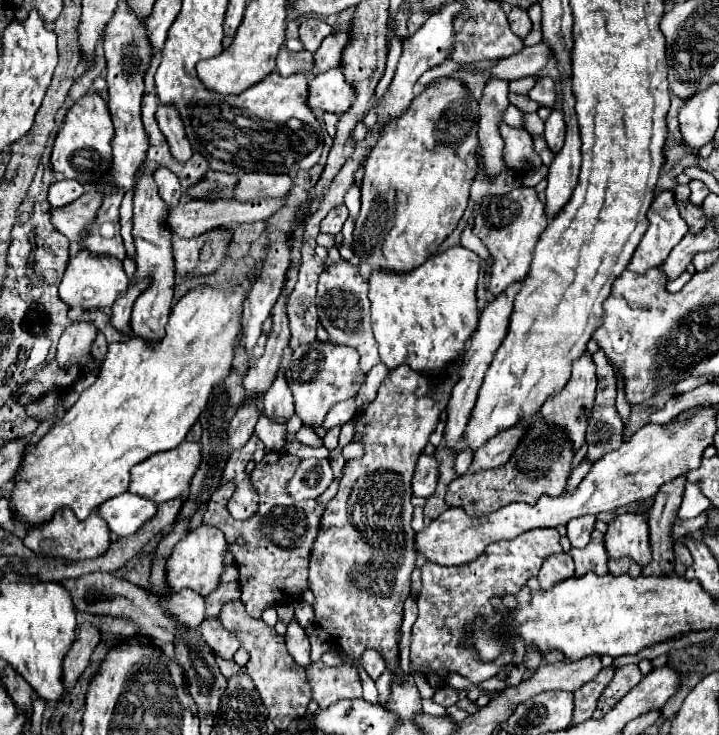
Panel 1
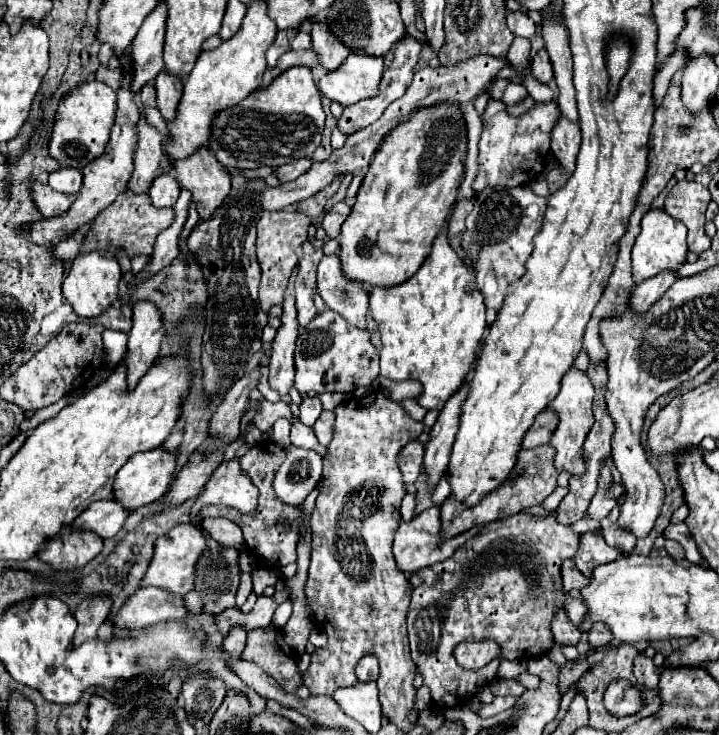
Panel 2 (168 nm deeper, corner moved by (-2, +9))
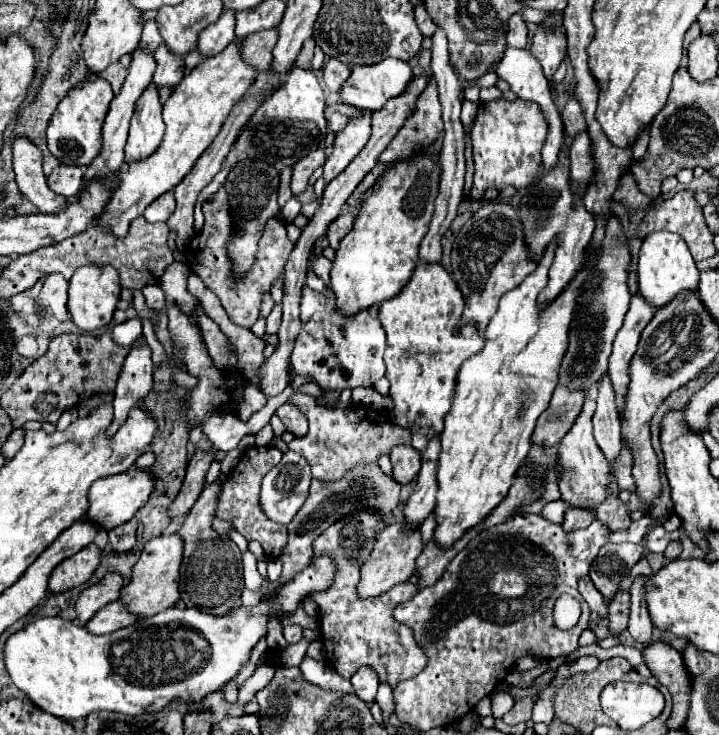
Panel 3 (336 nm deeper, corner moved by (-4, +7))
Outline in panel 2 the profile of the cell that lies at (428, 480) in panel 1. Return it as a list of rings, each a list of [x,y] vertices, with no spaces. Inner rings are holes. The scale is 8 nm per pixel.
[[[417,440],[409,442],[409,444],[405,444],[405,448],[401,448],[401,452],[397,456],[397,462],[399,462],[399,470],[403,474],[405,484],[413,484],[417,480],[417,476],[421,474],[423,450],[425,450],[425,446]]]

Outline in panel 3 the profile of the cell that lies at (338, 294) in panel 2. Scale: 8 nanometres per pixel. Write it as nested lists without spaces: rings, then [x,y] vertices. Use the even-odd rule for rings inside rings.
[[[319,256],[319,258],[315,258],[313,260],[313,272],[325,282],[325,286],[329,286],[329,282],[331,282],[331,278],[329,278],[329,272],[331,272],[331,260],[327,260],[325,256]]]

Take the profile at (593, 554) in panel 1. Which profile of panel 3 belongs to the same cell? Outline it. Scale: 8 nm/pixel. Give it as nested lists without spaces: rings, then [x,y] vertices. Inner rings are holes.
[[[605,544],[589,570],[595,588],[605,598],[613,596],[621,578],[625,578],[633,564],[637,564],[637,560],[641,558],[641,552],[641,544]]]

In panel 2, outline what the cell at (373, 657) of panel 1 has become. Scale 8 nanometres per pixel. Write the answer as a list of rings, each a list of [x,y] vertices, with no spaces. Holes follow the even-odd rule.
[[[363,656],[363,660],[355,666],[355,676],[359,682],[375,680],[379,676],[379,664],[375,656]]]

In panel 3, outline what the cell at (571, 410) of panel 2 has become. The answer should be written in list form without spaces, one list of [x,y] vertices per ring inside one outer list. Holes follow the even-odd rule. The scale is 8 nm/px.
[[[585,398],[583,410],[579,412],[579,418],[575,420],[573,428],[565,434],[565,438],[559,442],[557,448],[557,462],[559,462],[559,490],[561,490],[561,500],[565,500],[571,506],[579,508],[597,508],[605,498],[607,498],[607,460],[603,458],[603,452],[599,446],[595,446],[593,438],[593,418],[595,412],[595,402],[591,398]]]

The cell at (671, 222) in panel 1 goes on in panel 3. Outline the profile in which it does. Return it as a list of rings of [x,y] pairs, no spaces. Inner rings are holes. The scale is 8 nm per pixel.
[[[651,232],[641,244],[639,252],[639,292],[655,306],[661,308],[671,298],[675,298],[681,290],[695,290],[699,284],[699,270],[695,266],[695,260],[691,258],[691,252],[683,238],[673,232]]]

